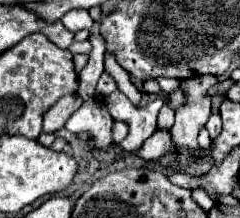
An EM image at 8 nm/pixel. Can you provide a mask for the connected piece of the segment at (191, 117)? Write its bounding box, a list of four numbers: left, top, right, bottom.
[171,74,217,146]

